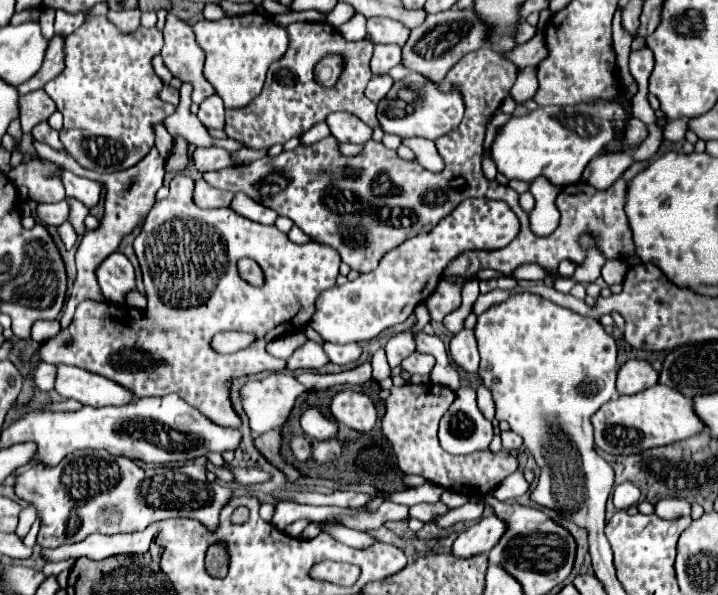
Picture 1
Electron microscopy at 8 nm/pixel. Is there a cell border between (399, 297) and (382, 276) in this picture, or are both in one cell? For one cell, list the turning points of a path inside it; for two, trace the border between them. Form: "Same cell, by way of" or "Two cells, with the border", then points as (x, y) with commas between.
Same cell, by way of (393, 287)

